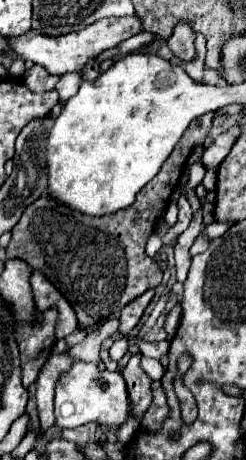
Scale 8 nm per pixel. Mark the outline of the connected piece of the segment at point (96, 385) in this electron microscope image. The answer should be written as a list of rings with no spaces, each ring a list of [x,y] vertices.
[[[76,362],[66,374],[60,376],[56,386],[56,398],[54,398],[54,426],[58,428],[76,428],[88,422],[98,422],[102,426],[108,426],[110,430],[120,428],[126,424],[126,420],[132,418],[132,402],[128,396],[126,380],[120,372],[108,372],[98,370],[96,364]]]

